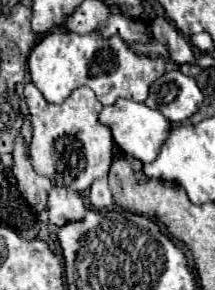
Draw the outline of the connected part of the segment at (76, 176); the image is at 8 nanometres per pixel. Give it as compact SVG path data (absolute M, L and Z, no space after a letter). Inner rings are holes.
M29 82L25 86L25 98L27 98L27 106L29 106L29 120L33 124L33 140L31 140L29 152L31 152L31 162L33 162L33 168L37 174L49 176L53 180L53 184L65 186L73 192L83 192L93 184L93 180L109 174L109 168L113 162L113 136L111 136L111 130L107 126L99 124L99 120L97 120L103 106L91 88L77 88L63 104L55 106L55 104L49 104L43 98L43 94L35 88L35 84Z

